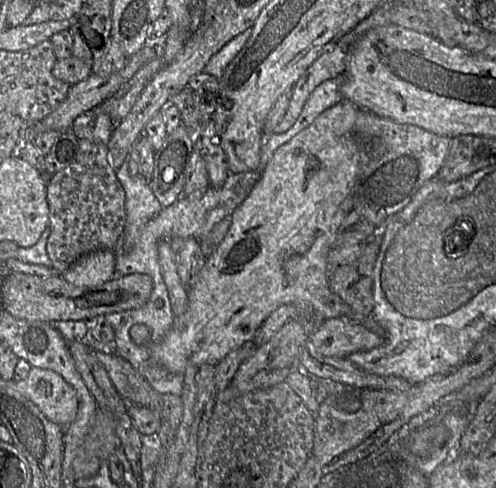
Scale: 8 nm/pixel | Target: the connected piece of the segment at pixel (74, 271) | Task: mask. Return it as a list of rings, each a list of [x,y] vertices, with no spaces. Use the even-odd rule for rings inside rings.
[[[97,250],[77,259],[61,277],[78,287],[103,284],[116,274],[116,254],[113,250]]]

